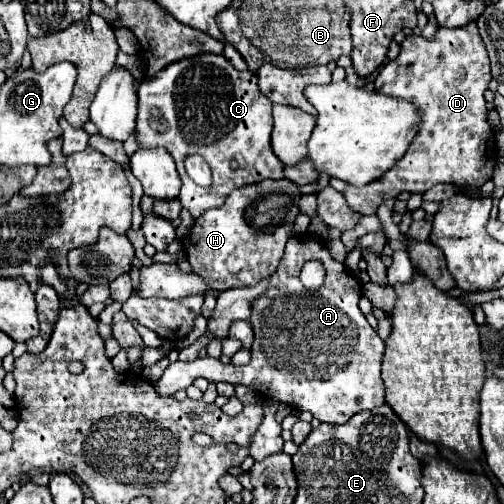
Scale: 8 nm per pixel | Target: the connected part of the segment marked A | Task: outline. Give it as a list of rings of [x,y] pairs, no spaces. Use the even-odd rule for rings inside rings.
[[[311,234],[293,236],[287,242],[277,272],[271,276],[271,290],[267,290],[255,304],[255,310],[251,310],[255,330],[251,362],[247,366],[227,364],[221,368],[215,358],[173,362],[161,380],[157,380],[155,390],[161,396],[173,396],[203,376],[209,382],[249,386],[263,398],[277,398],[287,406],[309,410],[321,422],[345,424],[353,414],[385,402],[385,386],[381,380],[385,342],[361,314],[357,306],[359,298],[359,280],[327,254],[323,242]],[[307,260],[321,260],[327,270],[325,284],[315,292],[305,288],[299,280],[299,272]]]

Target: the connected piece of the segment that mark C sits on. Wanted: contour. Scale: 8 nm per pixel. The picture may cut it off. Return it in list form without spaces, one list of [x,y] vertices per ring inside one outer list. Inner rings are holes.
[[[201,54],[201,56],[191,58],[191,60],[187,58],[187,60],[181,60],[181,62],[173,62],[171,66],[167,66],[165,70],[161,70],[159,74],[155,74],[153,78],[143,80],[141,86],[139,86],[137,96],[139,96],[139,114],[137,114],[137,128],[135,128],[135,130],[137,130],[139,146],[163,146],[163,148],[167,148],[167,150],[171,152],[171,156],[175,158],[175,164],[177,164],[181,182],[183,182],[181,192],[179,192],[179,200],[181,200],[181,206],[187,208],[187,210],[191,212],[193,218],[201,216],[201,214],[203,214],[205,210],[209,210],[209,208],[219,208],[219,206],[225,202],[225,198],[227,198],[235,188],[239,188],[239,186],[253,184],[253,182],[261,182],[261,180],[265,180],[265,178],[275,178],[275,180],[277,180],[277,178],[283,178],[283,164],[279,162],[279,158],[275,158],[275,154],[273,154],[273,150],[271,150],[271,144],[269,144],[269,136],[271,136],[271,100],[259,90],[255,72],[251,72],[251,70],[235,70],[223,56]],[[189,154],[201,154],[201,156],[207,160],[207,164],[211,166],[211,172],[213,172],[213,184],[211,184],[209,188],[197,186],[197,184],[187,176],[187,172],[185,172],[185,168],[183,168],[183,160],[185,160],[185,156],[189,156]],[[231,160],[235,160],[235,162],[239,164],[237,170],[231,168]]]

